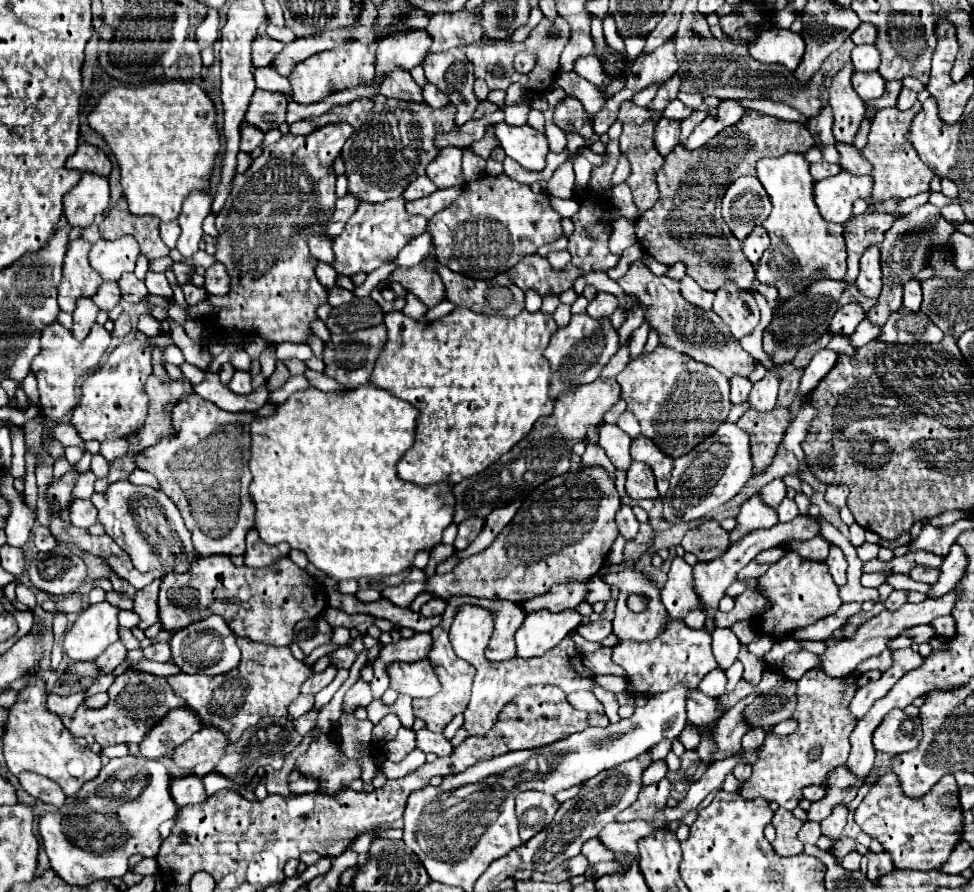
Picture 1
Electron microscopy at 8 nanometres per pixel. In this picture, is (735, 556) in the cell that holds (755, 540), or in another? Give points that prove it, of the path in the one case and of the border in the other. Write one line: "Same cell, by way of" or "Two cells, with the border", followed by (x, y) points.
Same cell, by way of (745, 545)

